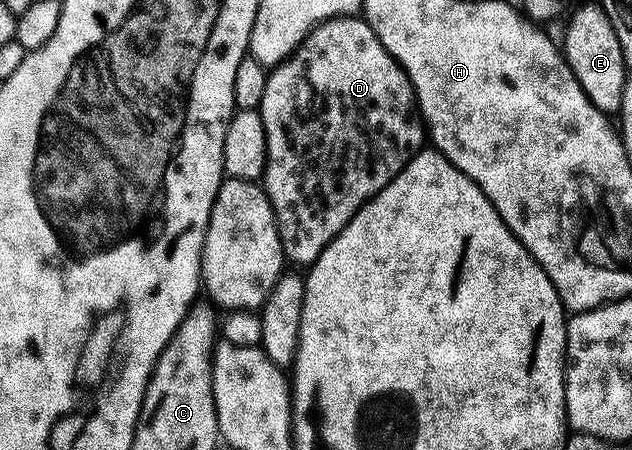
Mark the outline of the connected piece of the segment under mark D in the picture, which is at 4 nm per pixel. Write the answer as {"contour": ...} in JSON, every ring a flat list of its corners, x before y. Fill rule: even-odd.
{"contour":[[361,16,329,18,325,22,320,22,285,61,268,71,268,76,267,88,263,92,263,100,259,107,267,136,263,189,275,212,277,231,285,249,286,259,290,263,298,262,302,268,305,268,321,255,323,248,327,248,327,244,331,244,331,240,335,240,335,236,339,236,339,232,343,232,343,228,353,219,355,212,359,212,359,208,363,208,363,204,367,204,378,192,387,188,387,184,391,184,391,180,395,180,395,176,399,176,402,168,417,155,418,150,422,149,423,122,419,117,413,85,406,76,405,69,389,55,387,48,383,48,379,36,375,36,373,29]]}

